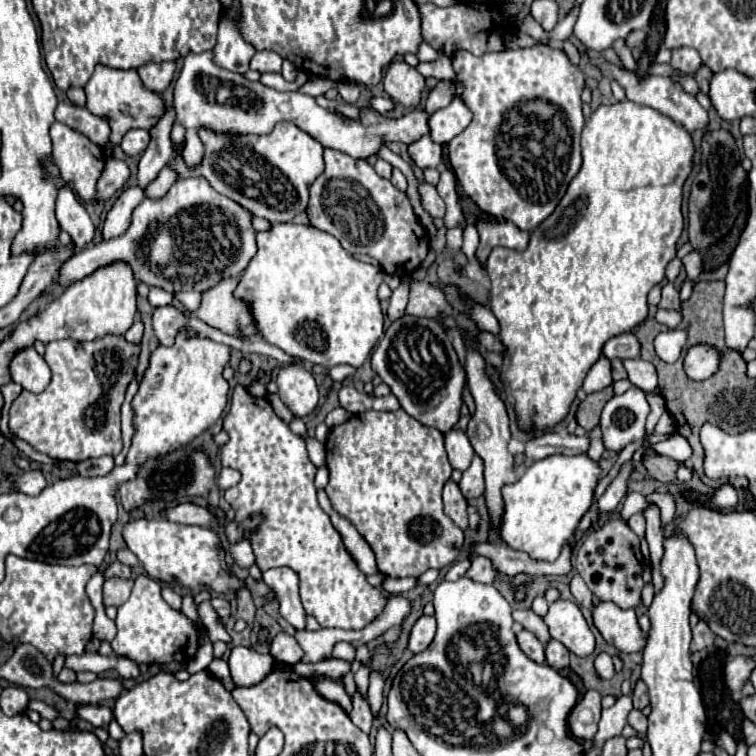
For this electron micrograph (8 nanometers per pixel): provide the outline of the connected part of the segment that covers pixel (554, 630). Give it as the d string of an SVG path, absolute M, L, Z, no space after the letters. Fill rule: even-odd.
M566 599L554 601L544 623L550 629L552 639L558 639L574 655L586 657L594 651L594 635L576 603Z

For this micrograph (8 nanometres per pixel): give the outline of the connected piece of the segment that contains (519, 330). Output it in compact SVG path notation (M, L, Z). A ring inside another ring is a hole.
M620 101L614 105L600 105L592 113L590 121L586 123L586 127L582 131L582 159L584 159L582 169L570 181L570 185L568 185L564 197L560 199L558 207L554 209L554 213L532 231L530 243L524 251L508 251L506 247L492 249L488 263L486 263L490 281L492 281L490 311L496 315L498 325L500 325L500 333L496 337L506 347L502 353L500 379L510 389L510 393L514 397L514 413L518 417L518 427L522 431L530 431L530 429L542 431L542 429L550 429L550 427L556 427L558 423L562 423L570 411L572 401L576 399L578 389L582 387L586 373L598 361L604 343L620 333L628 333L632 327L640 325L646 319L646 315L648 315L646 295L658 281L664 279L664 269L666 269L668 261L672 261L676 257L676 241L678 241L678 237L682 233L682 225L684 225L682 211L680 211L682 185L690 173L692 153L694 153L694 147L692 147L692 139L690 139L688 131L684 127L676 125L670 117L664 117L662 113L658 113L650 107L634 105L630 101Z

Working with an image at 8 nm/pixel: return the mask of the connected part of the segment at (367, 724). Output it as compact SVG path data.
M354 691L354 697L352 697L352 705L354 709L350 711L350 719L356 727L360 727L364 733L370 733L372 729L372 711L370 711L370 705L368 705L368 699L364 695L360 695L358 691Z

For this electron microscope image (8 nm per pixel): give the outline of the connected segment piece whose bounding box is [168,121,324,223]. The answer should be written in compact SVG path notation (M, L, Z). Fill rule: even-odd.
M280 121L270 135L218 133L200 127L198 137L206 149L198 165L188 165L182 159L186 143L178 145L168 163L168 167L176 171L178 179L204 177L220 195L230 197L254 217L264 217L270 223L292 221L296 213L302 213L308 205L308 185L312 185L312 181L324 171L322 145L290 121ZM290 183L296 193L290 191Z

